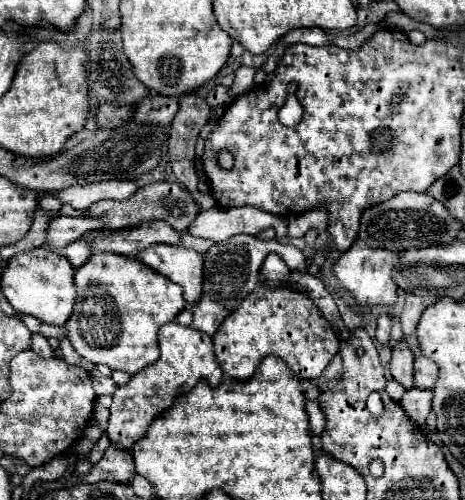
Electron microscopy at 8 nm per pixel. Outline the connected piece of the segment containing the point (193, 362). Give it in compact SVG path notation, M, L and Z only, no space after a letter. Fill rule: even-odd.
M171 321L159 329L159 349L161 357L155 363L141 369L131 377L127 385L117 387L117 391L113 393L107 435L121 449L131 449L133 443L145 435L147 425L153 421L153 417L169 409L173 405L173 399L179 397L179 393L187 393L189 389L193 389L199 379L209 379L211 387L217 387L223 379L223 371L213 355L211 337L203 331Z

